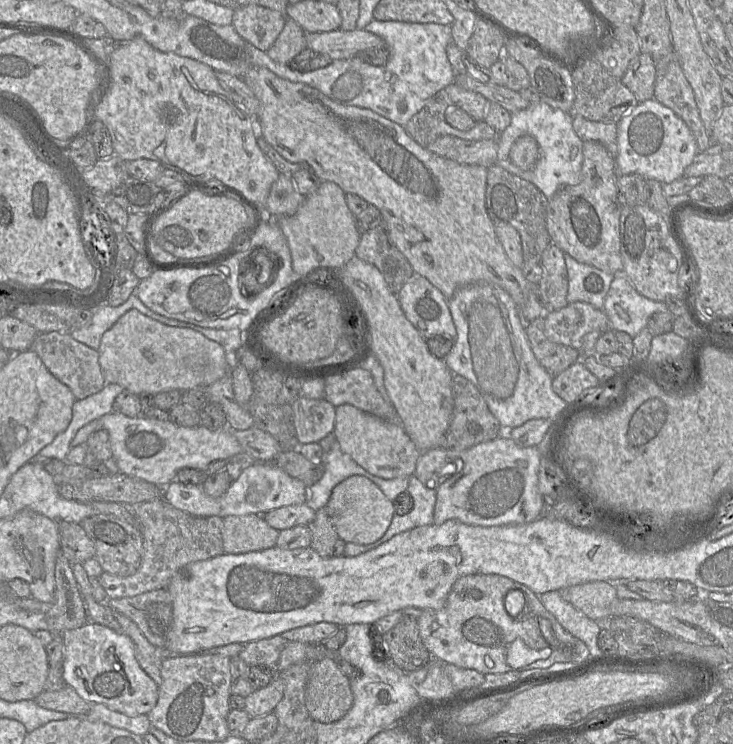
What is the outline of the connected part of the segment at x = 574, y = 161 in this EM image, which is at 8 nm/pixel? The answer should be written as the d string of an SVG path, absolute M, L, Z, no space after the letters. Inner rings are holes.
M544 101L530 103L529 107L511 113L509 126L498 134L497 164L513 175L536 185L551 199L561 188L577 185L581 181L583 162L583 141L575 133L569 112L553 108ZM523 135L535 138L538 144L539 158L533 169L524 171L509 159L509 152L515 140Z

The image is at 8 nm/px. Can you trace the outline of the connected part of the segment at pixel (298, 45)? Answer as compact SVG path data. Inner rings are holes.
M287 17L281 33L266 53L275 62L288 65L306 48L306 35L295 20Z

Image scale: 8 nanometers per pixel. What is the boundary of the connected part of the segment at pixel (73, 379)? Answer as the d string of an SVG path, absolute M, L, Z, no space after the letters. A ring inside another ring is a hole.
M39 333L29 349L38 355L55 378L69 387L77 400L101 391L106 384L99 364L98 351L76 341L69 333Z

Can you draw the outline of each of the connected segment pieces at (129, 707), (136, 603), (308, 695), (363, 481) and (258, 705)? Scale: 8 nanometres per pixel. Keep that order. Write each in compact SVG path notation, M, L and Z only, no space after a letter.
M88 621L79 628L63 632L62 639L64 642L63 679L65 684L71 686L80 697L90 703L104 704L129 717L148 714L156 706L159 686L139 665L135 657L134 644L128 636Z
M167 588L132 597L108 599L107 603L136 623L152 645L166 647L173 623L173 601Z
M334 658L311 663L305 688L305 704L315 722L340 720L354 702L350 679L340 670Z
M353 475L334 487L325 507L336 533L346 543L370 544L387 531L395 514L394 504L371 480Z
M277 676L264 688L245 697L244 710L251 718L272 713L283 697L283 680Z

